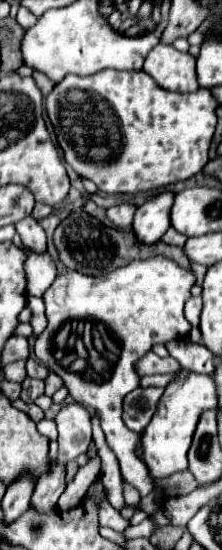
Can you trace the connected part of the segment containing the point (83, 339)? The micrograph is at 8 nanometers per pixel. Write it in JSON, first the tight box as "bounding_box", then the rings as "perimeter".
{"bounding_box":[34,255,196,497],"perimeter":[[[162,255],[150,259],[134,259],[128,265],[98,277],[68,271],[44,293],[48,327],[38,335],[34,353],[48,371],[62,377],[76,403],[100,411],[100,423],[110,449],[116,453],[122,477],[140,497],[154,491],[146,465],[136,459],[134,447],[138,433],[132,433],[122,421],[124,397],[140,385],[134,361],[148,353],[152,345],[170,339],[182,339],[190,331],[190,323],[182,315],[182,307],[190,297],[196,275],[182,269],[176,261]]]}

